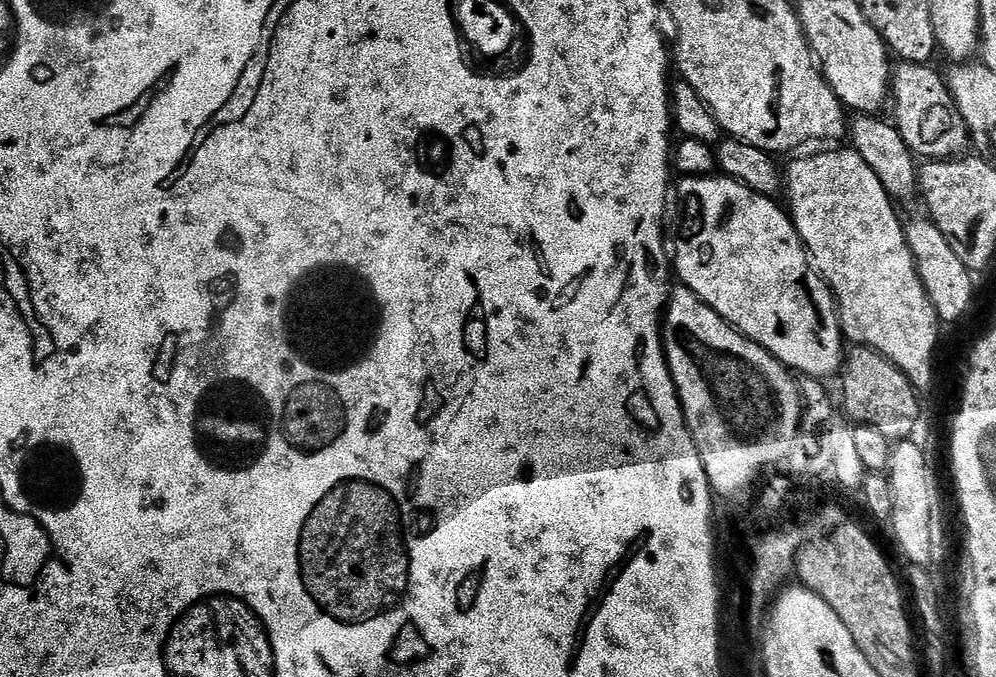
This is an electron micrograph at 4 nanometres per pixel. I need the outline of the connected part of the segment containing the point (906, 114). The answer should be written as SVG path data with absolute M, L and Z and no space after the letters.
M900 62L897 65L890 72L891 119L908 149L925 161L959 157L970 141L968 120L957 107L945 77L941 73L939 76L928 64Z

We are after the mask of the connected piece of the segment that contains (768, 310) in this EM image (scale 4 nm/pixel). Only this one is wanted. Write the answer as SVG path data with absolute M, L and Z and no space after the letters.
M727 174L685 175L680 181L682 181L681 184L677 188L675 185L674 188L674 196L676 192L677 198L680 199L680 208L684 211L684 217L680 220L680 237L676 240L676 256L674 252L674 272L675 275L676 272L680 275L679 283L694 293L703 304L710 305L736 331L741 332L754 343L762 345L775 360L779 360L793 373L803 374L808 378L823 378L822 376L828 376L831 372L839 373L846 355L846 337L840 330L840 317L836 310L836 302L828 283L812 267L808 251L804 249L804 244L796 233L796 226L792 222L791 215L783 207L780 209L773 197L758 194L747 188L738 178Z

